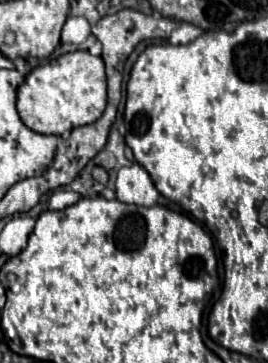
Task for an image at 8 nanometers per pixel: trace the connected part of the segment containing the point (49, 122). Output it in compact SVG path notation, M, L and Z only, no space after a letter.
M86 50L68 52L62 60L52 60L34 68L18 88L20 120L40 134L62 134L66 130L96 122L106 108L104 60Z

